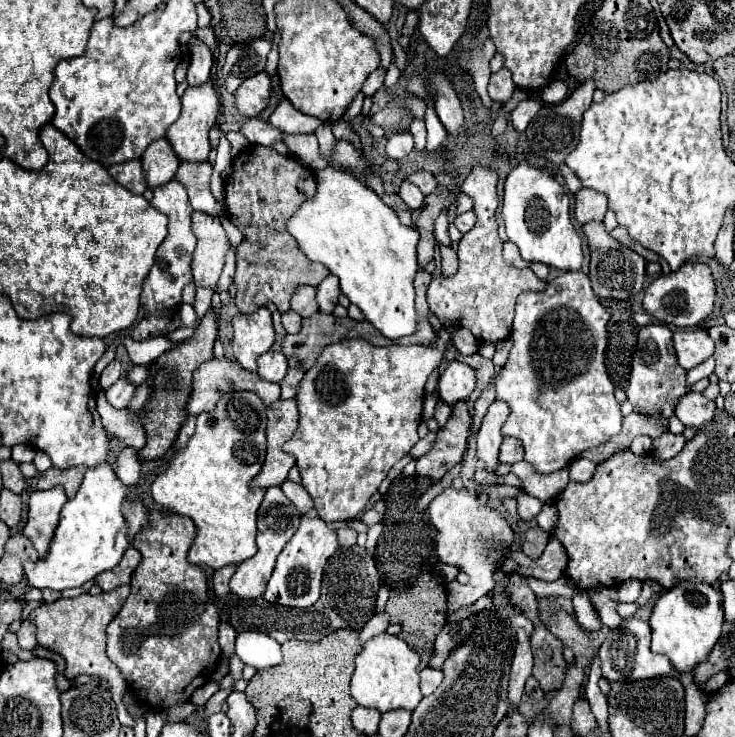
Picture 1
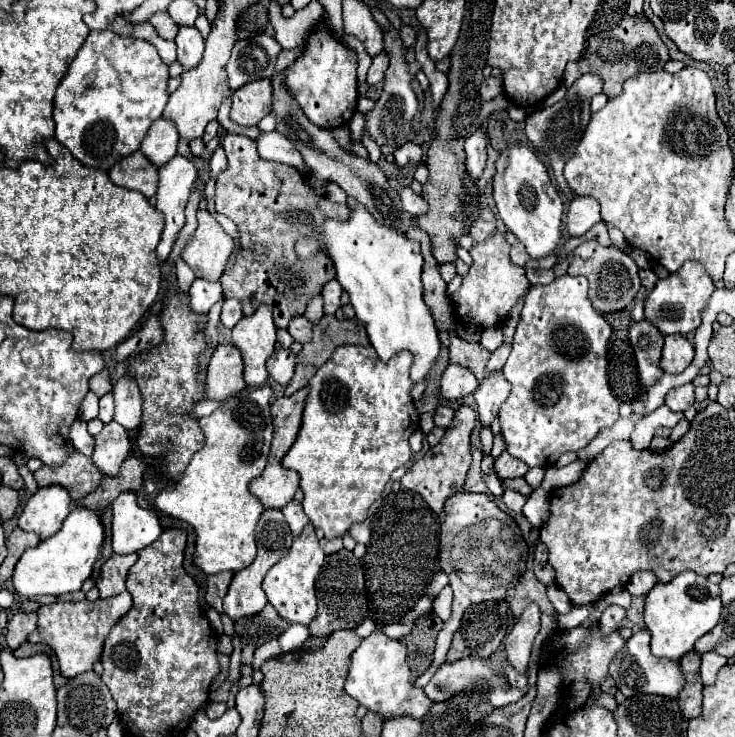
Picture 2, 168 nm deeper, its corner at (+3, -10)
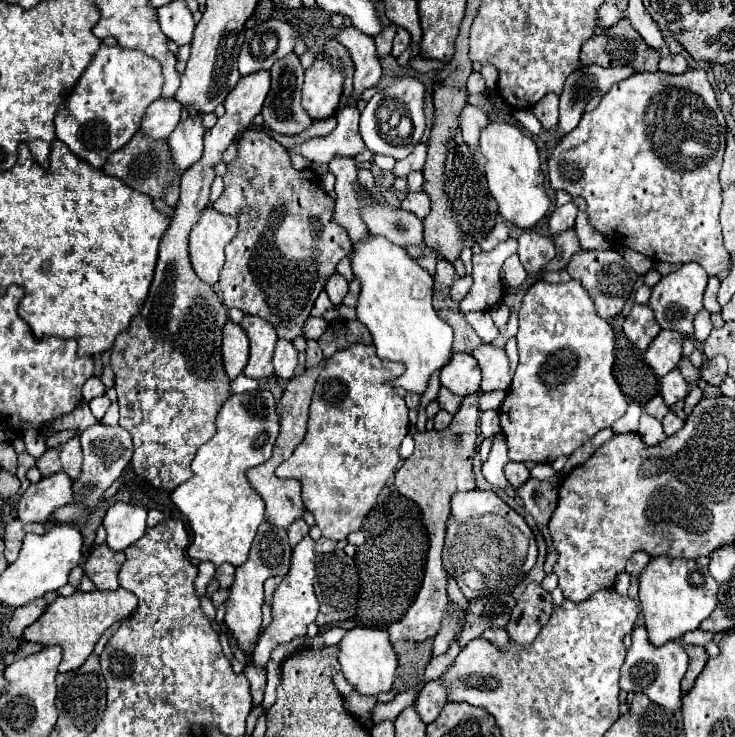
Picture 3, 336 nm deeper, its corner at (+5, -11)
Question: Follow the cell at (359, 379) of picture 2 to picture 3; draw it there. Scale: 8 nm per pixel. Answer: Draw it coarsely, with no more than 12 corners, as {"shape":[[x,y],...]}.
{"shape":[[374,344],[326,360],[278,478],[344,540],[400,462],[408,406]]}

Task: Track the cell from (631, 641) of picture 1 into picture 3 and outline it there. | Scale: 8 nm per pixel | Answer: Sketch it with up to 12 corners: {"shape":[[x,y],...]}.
{"shape":[[632,632],[620,688],[668,710],[682,706],[688,654],[680,640],[654,648]]}

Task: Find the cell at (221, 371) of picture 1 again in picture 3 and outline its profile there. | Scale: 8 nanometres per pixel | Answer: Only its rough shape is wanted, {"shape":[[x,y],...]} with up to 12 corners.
{"shape":[[234,322],[222,332],[222,360],[230,380],[248,360],[248,338]]}

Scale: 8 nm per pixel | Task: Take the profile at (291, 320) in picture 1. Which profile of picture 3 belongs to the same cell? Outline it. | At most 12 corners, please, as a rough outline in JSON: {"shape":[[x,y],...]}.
{"shape":[[308,318],[302,336],[318,340],[326,330],[324,318]]}

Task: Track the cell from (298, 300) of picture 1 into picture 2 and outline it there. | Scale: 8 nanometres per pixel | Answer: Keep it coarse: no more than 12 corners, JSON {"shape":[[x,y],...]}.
{"shape":[[320,295],[310,299],[304,317],[318,323],[324,315]]}

